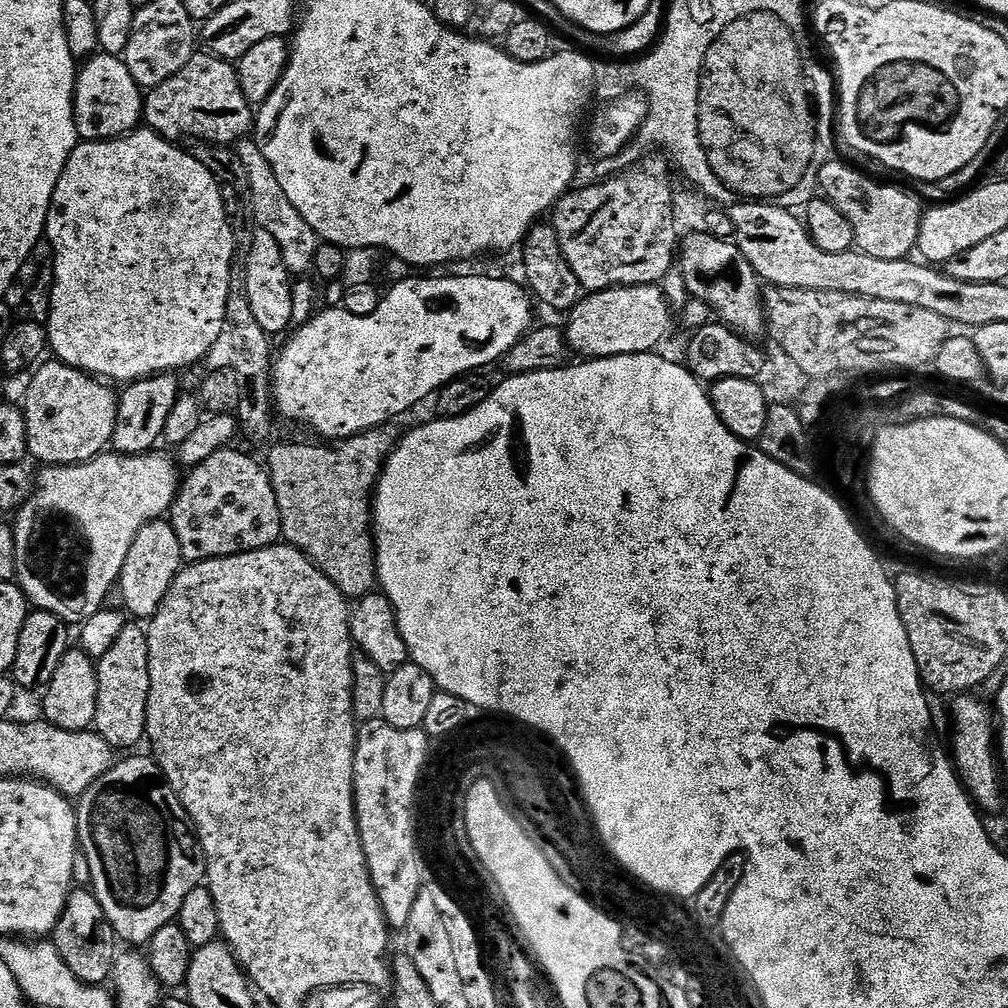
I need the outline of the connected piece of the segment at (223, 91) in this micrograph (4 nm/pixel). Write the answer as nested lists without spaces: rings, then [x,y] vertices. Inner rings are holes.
[[[194,54],[174,78],[156,88],[147,89],[144,97],[143,123],[151,131],[173,142],[185,138],[206,140],[211,145],[235,145],[254,128],[254,108],[238,82],[235,67],[211,54]],[[184,136],[184,137],[183,137]]]

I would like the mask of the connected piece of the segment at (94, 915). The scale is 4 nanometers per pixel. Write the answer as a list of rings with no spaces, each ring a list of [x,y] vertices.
[[[74,890],[68,895],[64,912],[58,918],[56,929],[50,934],[51,943],[56,945],[62,962],[70,966],[70,974],[87,984],[104,986],[112,979],[112,967],[118,955],[118,937],[106,918],[95,892]]]

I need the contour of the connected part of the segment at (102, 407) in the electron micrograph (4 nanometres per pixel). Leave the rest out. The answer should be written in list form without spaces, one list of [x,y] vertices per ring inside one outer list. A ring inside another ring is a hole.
[[[59,362],[51,363],[41,363],[31,373],[28,397],[22,400],[28,423],[29,457],[33,461],[41,460],[44,466],[83,464],[86,460],[95,460],[112,442],[117,393],[112,393],[108,389],[111,387],[103,379],[81,372],[79,368]]]

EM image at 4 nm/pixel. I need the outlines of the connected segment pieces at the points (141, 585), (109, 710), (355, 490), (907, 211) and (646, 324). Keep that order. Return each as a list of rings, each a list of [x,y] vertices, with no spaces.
[[[161,518],[142,526],[138,538],[134,538],[134,546],[130,546],[130,554],[126,554],[126,566],[122,566],[118,581],[127,615],[132,618],[155,616],[181,567],[178,534],[174,534],[171,523]]]
[[[128,622],[125,623],[122,635],[114,642],[114,646],[110,646],[110,651],[98,661],[96,665],[96,677],[98,678],[98,702],[96,703],[96,722],[94,725],[94,731],[101,736],[109,744],[113,750],[119,750],[119,748],[128,748],[124,750],[132,750],[136,743],[141,739],[145,739],[148,730],[148,719],[146,718],[146,710],[148,709],[148,699],[150,698],[150,646],[148,645],[148,634],[143,627],[139,628],[139,623]]]
[[[385,426],[383,428],[372,428],[368,432],[360,432],[357,436],[349,436],[348,439],[333,443],[331,446],[324,442],[316,442],[320,444],[273,443],[271,447],[267,449],[267,452],[269,452],[268,460],[266,459],[266,471],[272,478],[274,494],[278,498],[278,510],[280,511],[280,517],[282,518],[280,531],[283,539],[287,541],[287,543],[293,544],[298,550],[302,550],[306,553],[306,555],[308,555],[308,557],[311,558],[334,583],[336,583],[338,590],[345,598],[367,596],[378,584],[378,577],[376,575],[376,541],[372,535],[372,498],[376,491],[376,483],[380,480],[380,471],[384,469],[385,459],[388,453],[395,448],[397,439],[398,432],[395,432],[395,430],[392,429],[392,426]]]
[[[828,160],[820,164],[818,188],[823,199],[842,210],[846,222],[850,222],[854,230],[855,247],[870,254],[870,258],[907,260],[917,251],[922,215],[918,197],[911,196],[900,188],[879,184],[878,181],[871,180],[866,173],[859,172],[840,160]]]
[[[635,284],[621,288],[607,288],[601,292],[589,292],[567,313],[566,335],[568,347],[577,357],[605,360],[611,356],[629,356],[643,352],[655,353],[656,348],[668,336],[668,327],[674,324],[674,315],[660,284]]]

